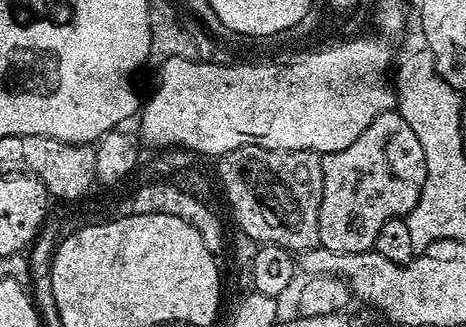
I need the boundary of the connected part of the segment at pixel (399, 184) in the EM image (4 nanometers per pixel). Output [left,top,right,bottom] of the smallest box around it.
[318,111,426,253]

